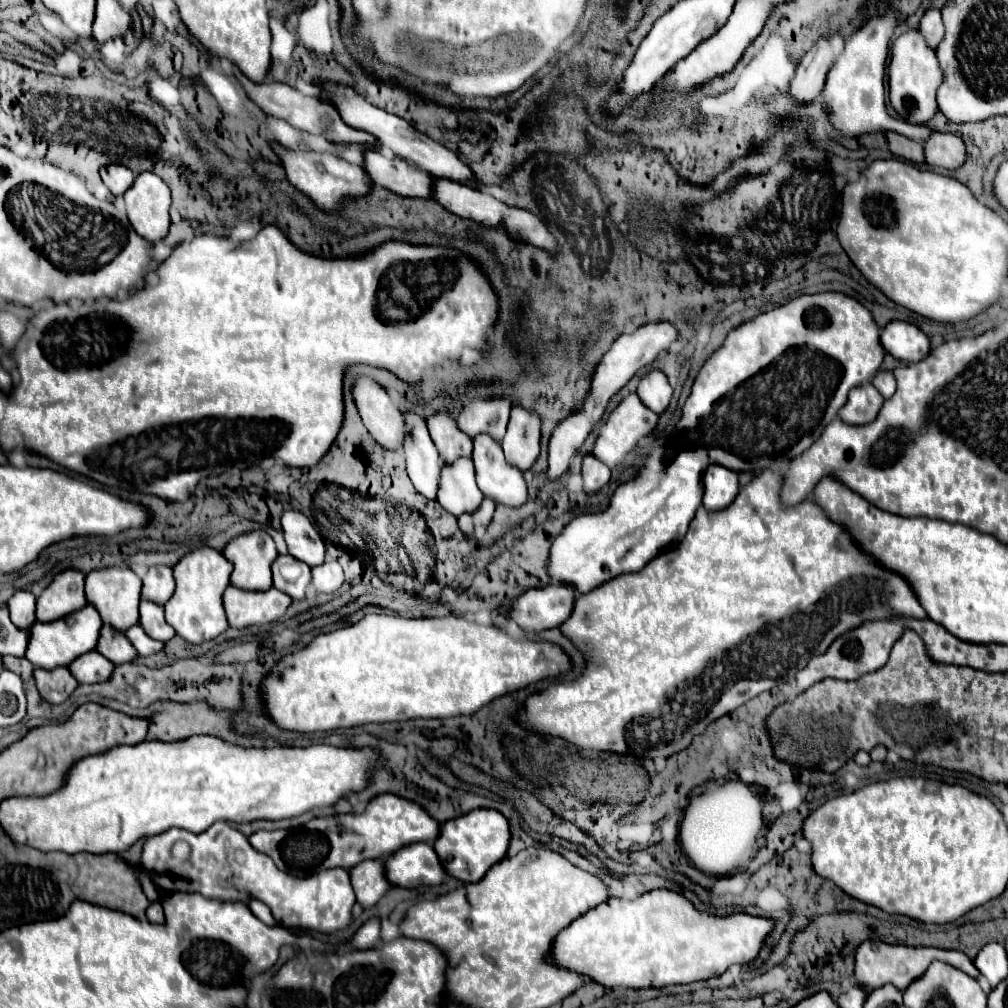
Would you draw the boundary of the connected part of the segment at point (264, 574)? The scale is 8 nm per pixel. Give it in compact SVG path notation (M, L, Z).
M242 533L228 541L222 553L234 563L230 581L236 583L236 587L244 587L246 591L264 591L272 587L270 565L278 557L278 551L268 533Z

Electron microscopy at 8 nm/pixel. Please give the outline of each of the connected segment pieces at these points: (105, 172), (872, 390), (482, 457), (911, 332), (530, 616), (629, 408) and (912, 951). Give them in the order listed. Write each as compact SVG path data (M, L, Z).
M108 165L100 171L102 175L102 181L106 183L106 187L112 191L114 197L120 197L124 195L124 191L134 183L134 173L124 167L124 165Z
M864 383L850 391L848 403L840 409L842 421L866 421L872 423L884 405L884 397L872 383Z
M490 435L474 437L472 461L476 467L476 481L484 495L508 507L520 507L528 499L524 475L504 459L500 443Z
M906 321L888 323L880 333L880 345L892 357L908 363L918 363L930 351L928 337L918 327Z
M548 585L522 593L510 609L510 617L522 631L544 631L564 623L572 611L576 589L570 585Z
M630 393L608 415L604 427L600 429L600 435L596 437L592 453L612 469L638 443L638 439L652 433L656 421L658 415L654 411L648 411L648 407L636 393Z
M864 941L858 951L856 951L856 973L854 979L862 985L872 989L878 989L886 983L892 983L894 987L898 987L900 991L904 991L914 979L922 977L924 971L930 967L932 961L944 961L956 969L962 969L964 973L968 973L970 977L978 979L980 971L974 967L974 963L968 959L968 955L964 955L962 951L944 951L944 949L930 949L930 947L906 947L906 945L888 945L882 941Z

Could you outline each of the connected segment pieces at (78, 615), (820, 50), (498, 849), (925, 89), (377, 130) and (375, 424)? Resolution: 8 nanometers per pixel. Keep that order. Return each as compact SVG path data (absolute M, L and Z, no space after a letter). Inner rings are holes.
M86 605L84 609L74 611L72 615L66 615L64 619L58 619L56 623L34 623L26 659L40 669L52 669L60 665L68 667L76 657L96 649L100 629L102 629L102 617L94 605Z
M840 37L820 39L802 59L796 69L796 75L790 83L790 97L796 105L806 105L816 99L816 95L824 87L826 73L830 71L836 55L844 49L844 41Z
M474 809L462 817L444 821L434 843L434 851L444 871L464 883L478 883L486 871L506 857L510 843L510 827L504 815L494 809Z
M908 31L900 35L892 45L892 57L888 65L888 85L890 85L890 105L900 119L912 125L928 123L936 113L936 91L942 83L940 67L936 53L924 43L924 37L918 31Z
M326 83L322 85L328 99L340 109L344 121L350 125L350 127L360 127L372 135L378 137L380 145L388 147L394 151L396 157L402 157L402 159L408 159L408 161L414 161L420 169L424 169L426 173L430 173L432 177L438 177L438 179L448 179L448 181L454 181L454 183L460 183L460 185L476 185L476 177L472 173L472 169L460 161L450 149L442 147L440 143L432 141L428 135L422 135L420 131L416 131L410 123L406 123L404 119L396 117L396 115L390 115L382 109L376 109L372 105L368 105L360 95L356 95L352 89L348 87L342 87L342 85L336 85L336 83Z
M358 375L352 385L352 397L370 435L382 447L398 449L404 441L404 419L388 393L374 379Z

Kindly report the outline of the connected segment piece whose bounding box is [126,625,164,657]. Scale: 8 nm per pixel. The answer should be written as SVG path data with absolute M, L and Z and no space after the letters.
M140 625L130 627L130 629L126 631L126 637L130 639L130 643L136 647L138 655L142 655L142 657L154 655L154 653L158 653L158 651L164 647L164 643L160 643L160 641L148 637Z

